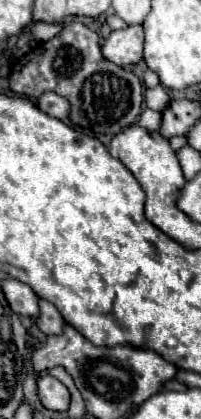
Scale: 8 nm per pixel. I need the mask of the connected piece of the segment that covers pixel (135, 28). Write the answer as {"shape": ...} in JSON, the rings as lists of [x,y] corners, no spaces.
{"shape":[[[128,25],[126,29],[110,33],[110,37],[102,45],[102,53],[116,65],[132,65],[142,59],[142,43],[142,25]]]}

